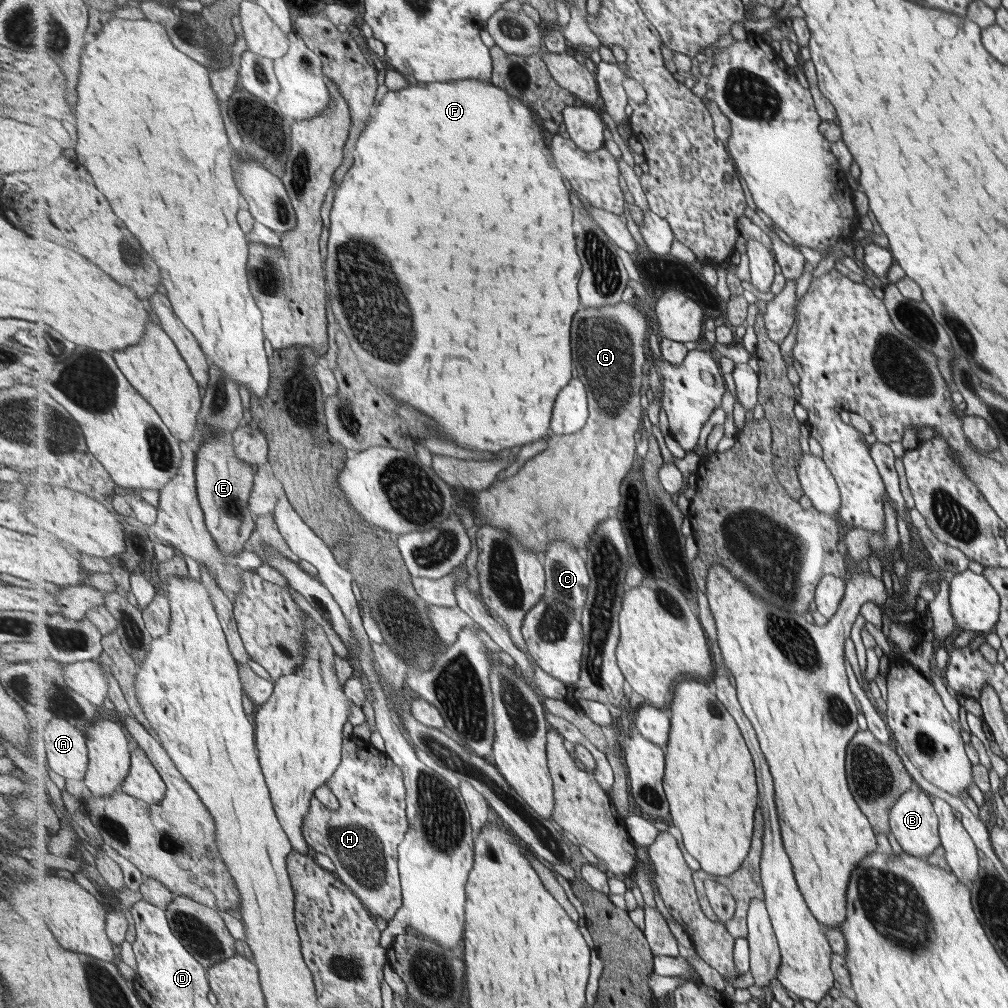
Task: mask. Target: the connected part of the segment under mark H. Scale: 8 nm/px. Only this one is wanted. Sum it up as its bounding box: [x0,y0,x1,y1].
[303,732,409,920]

